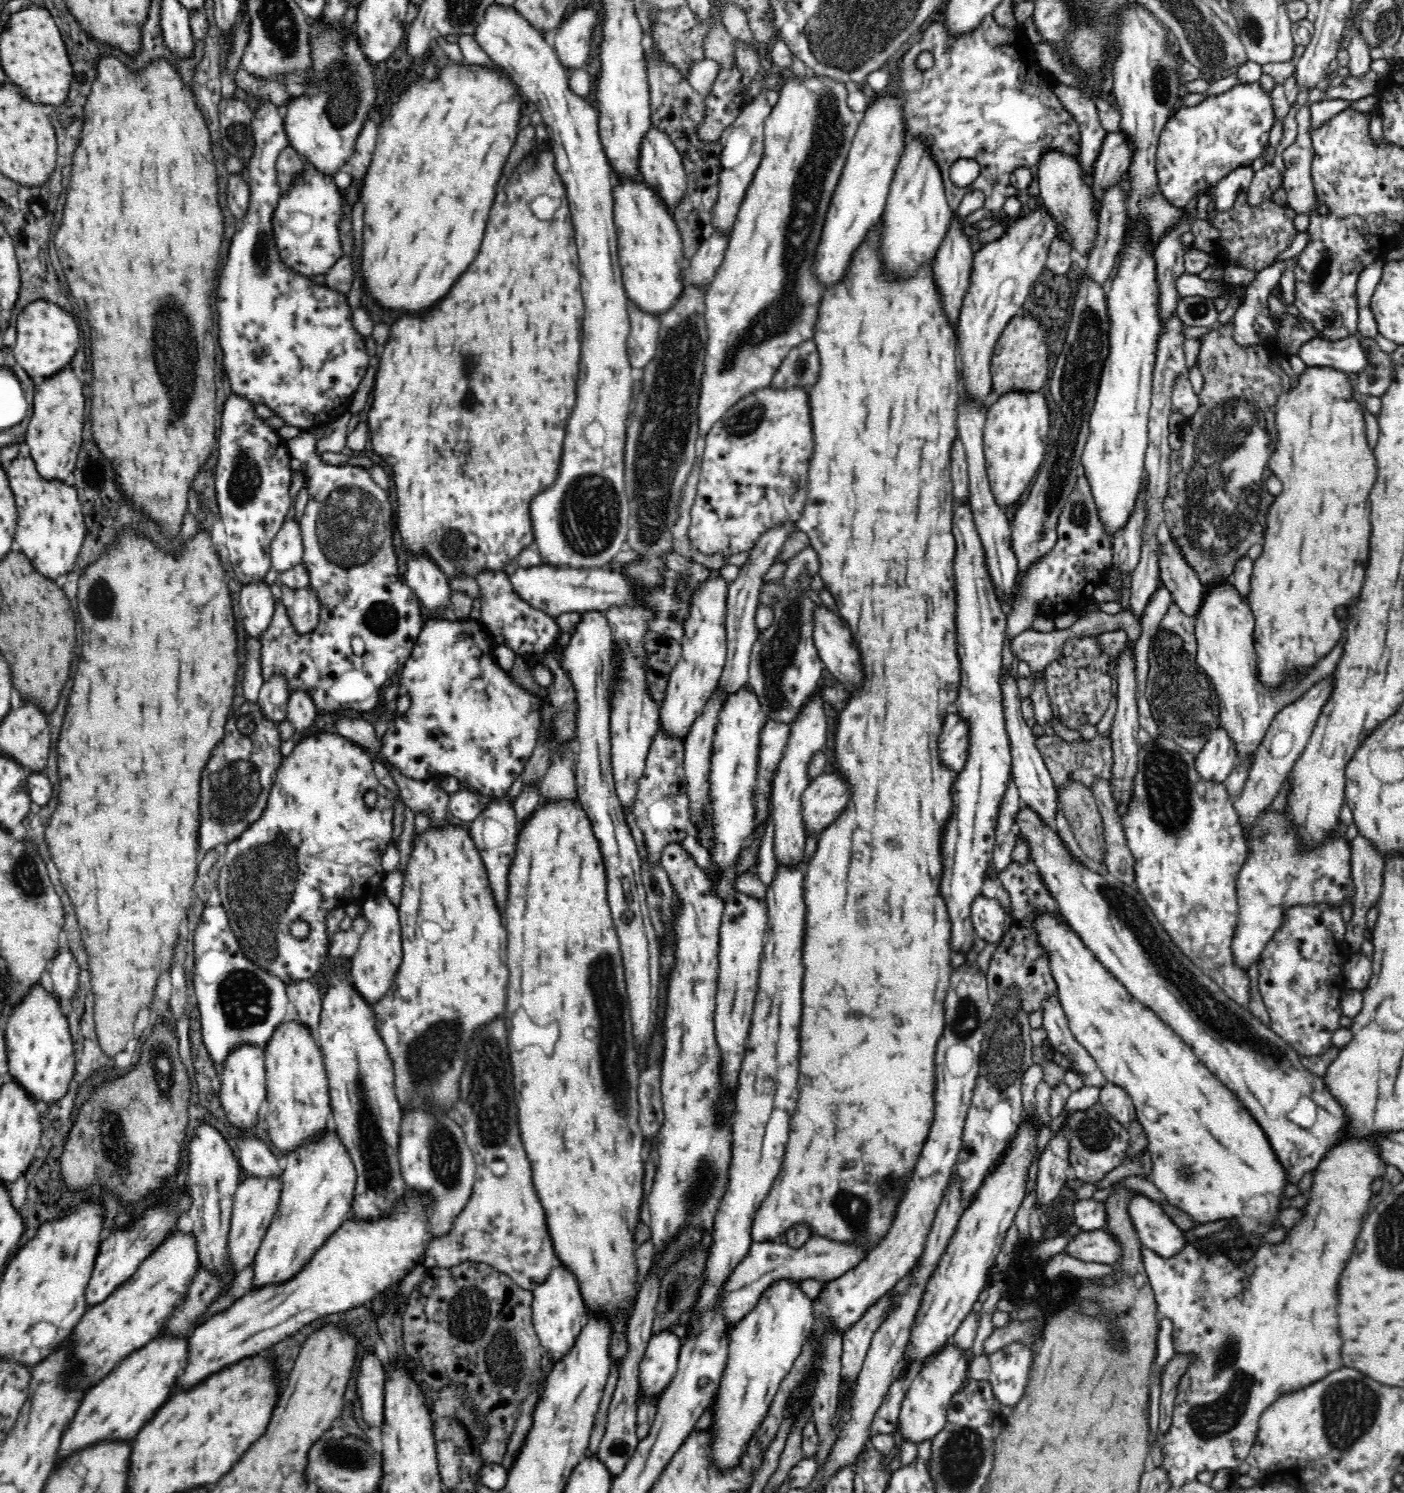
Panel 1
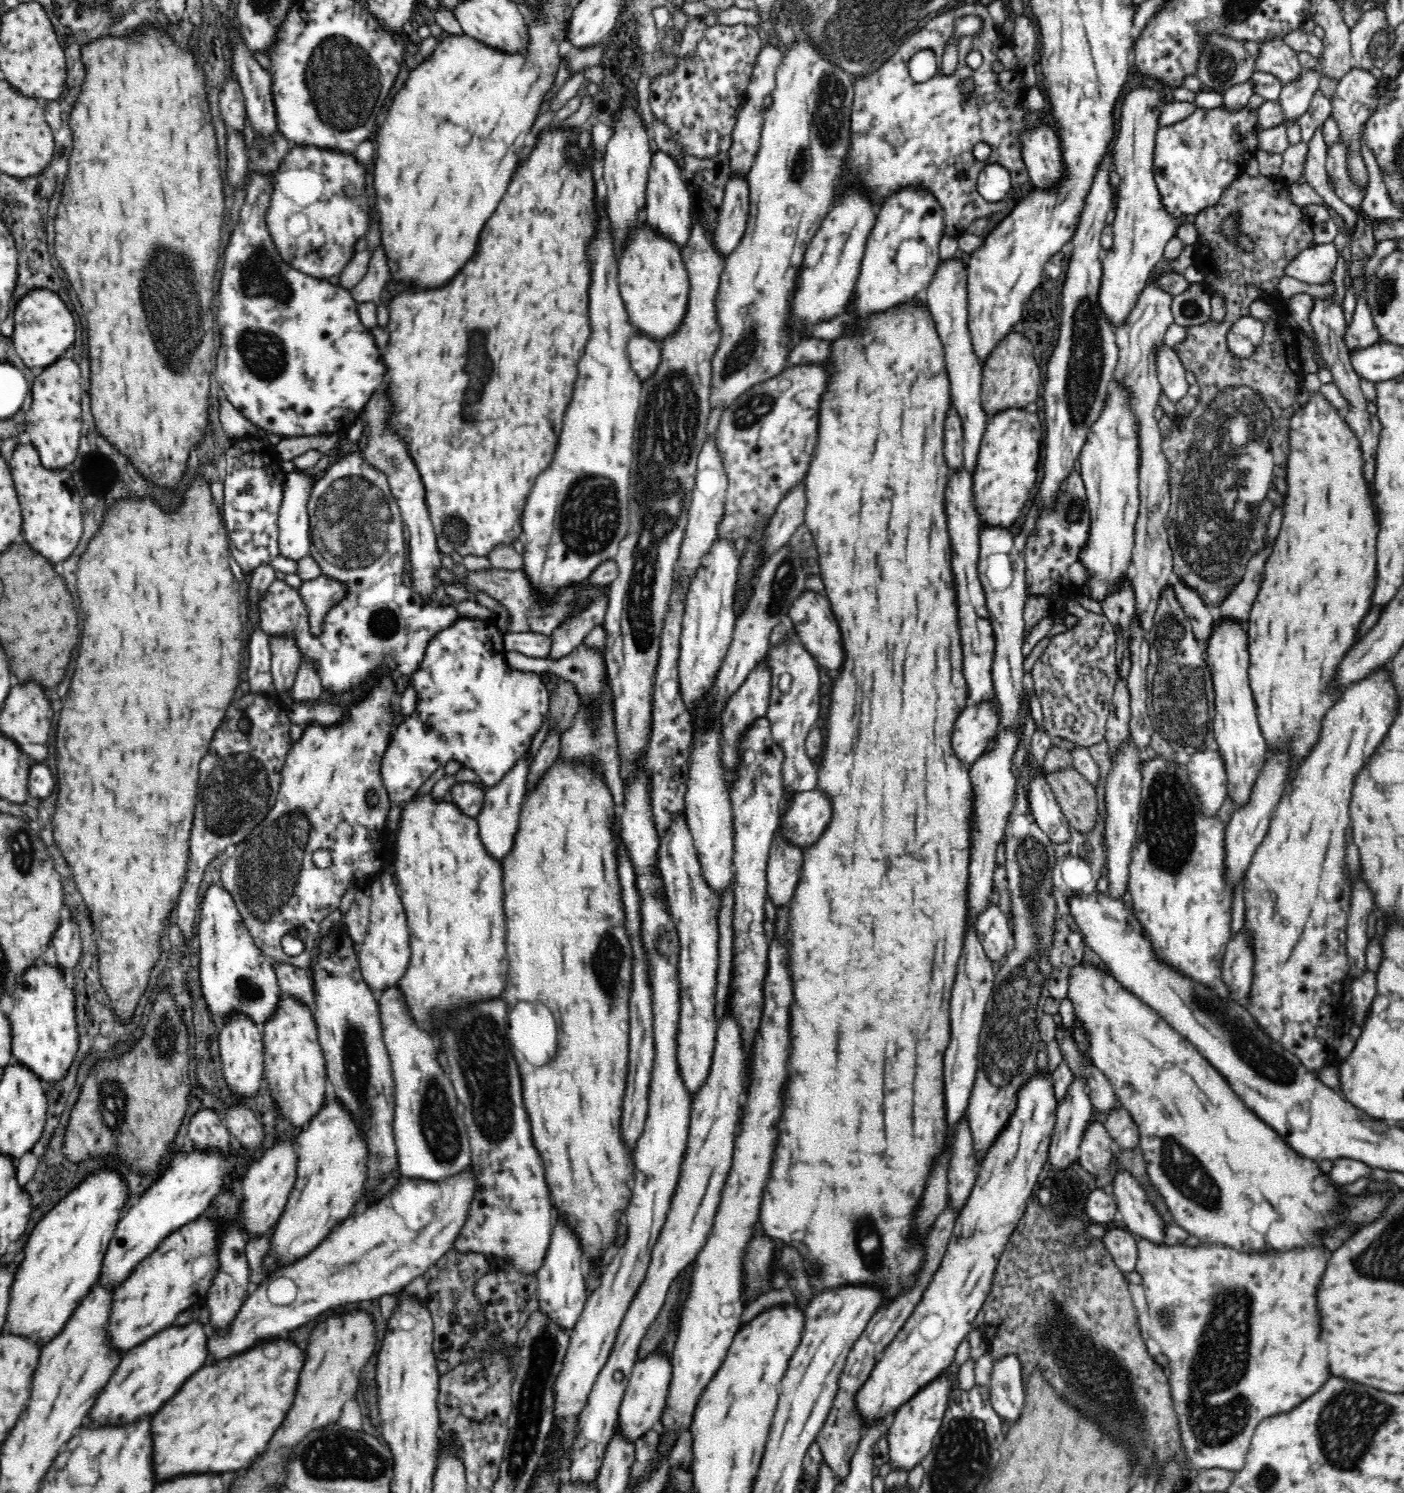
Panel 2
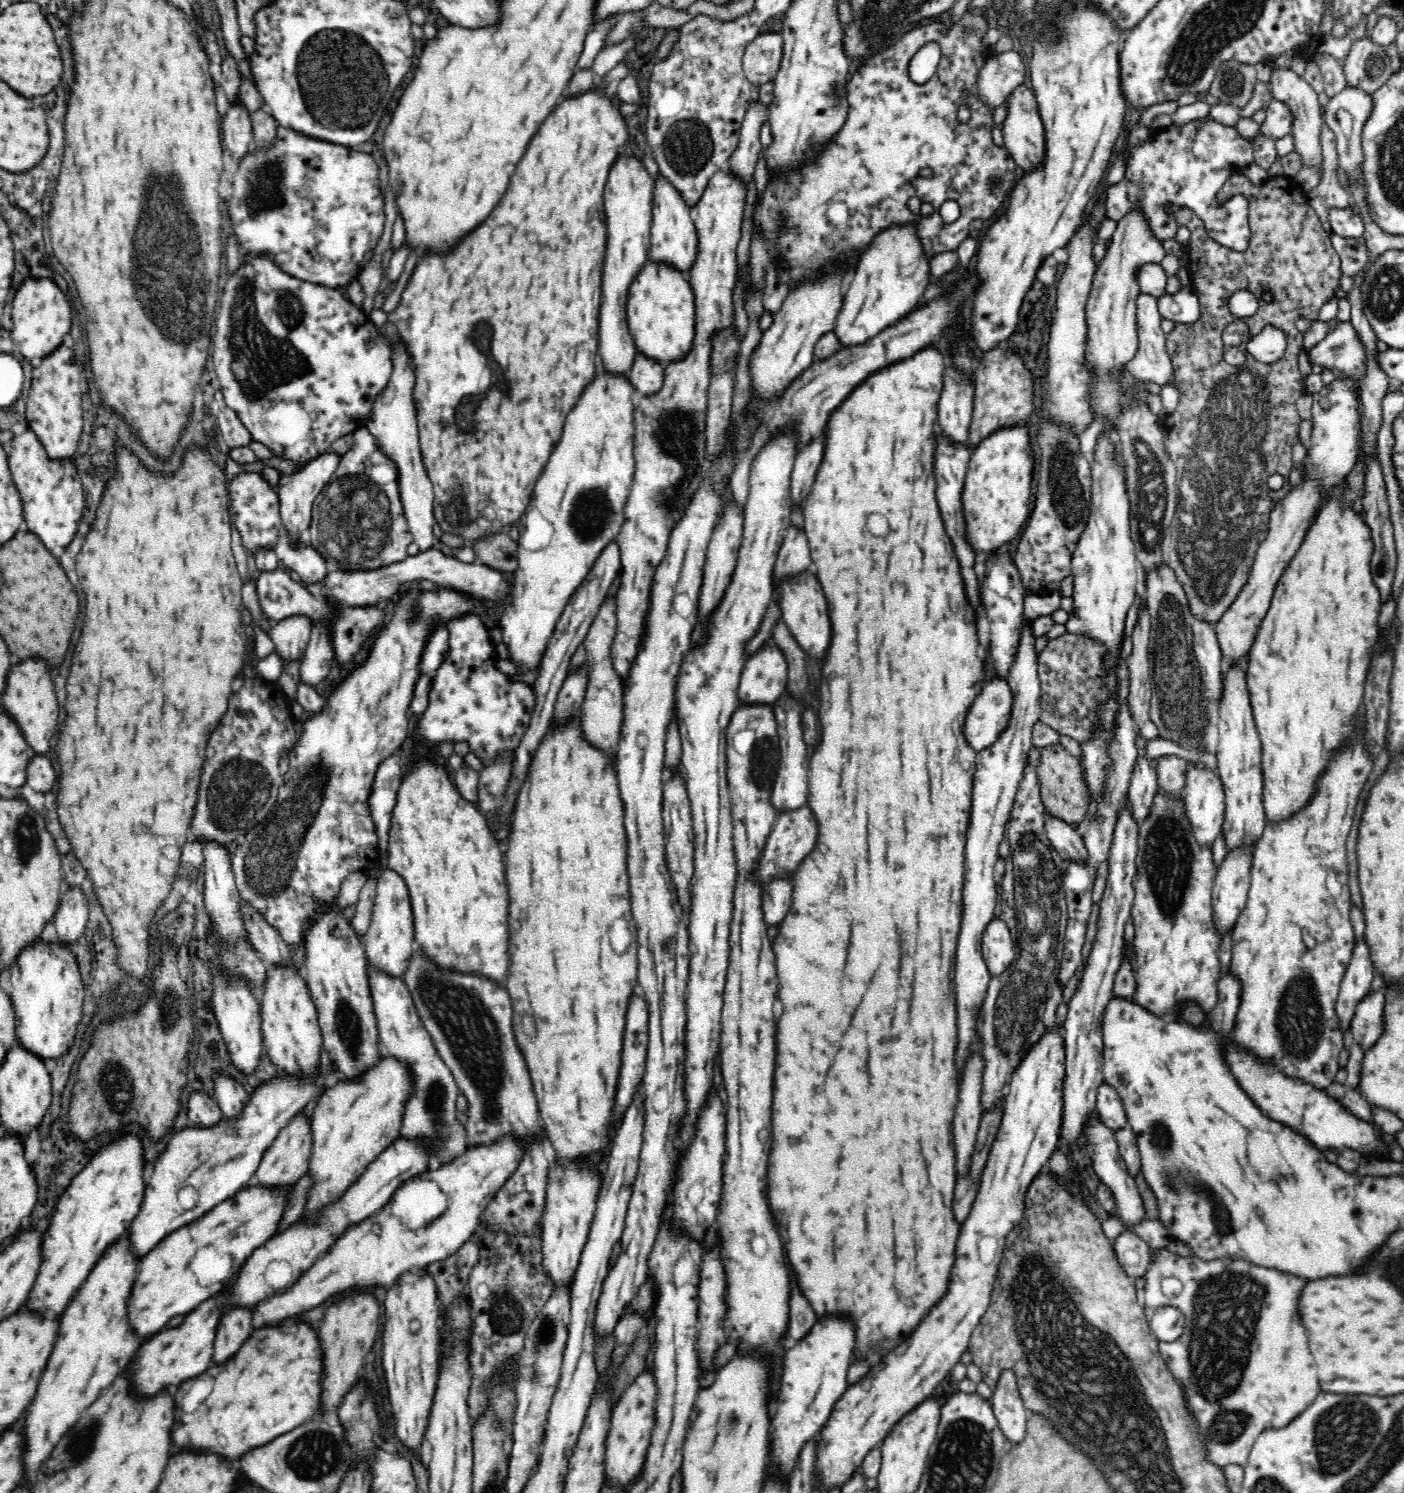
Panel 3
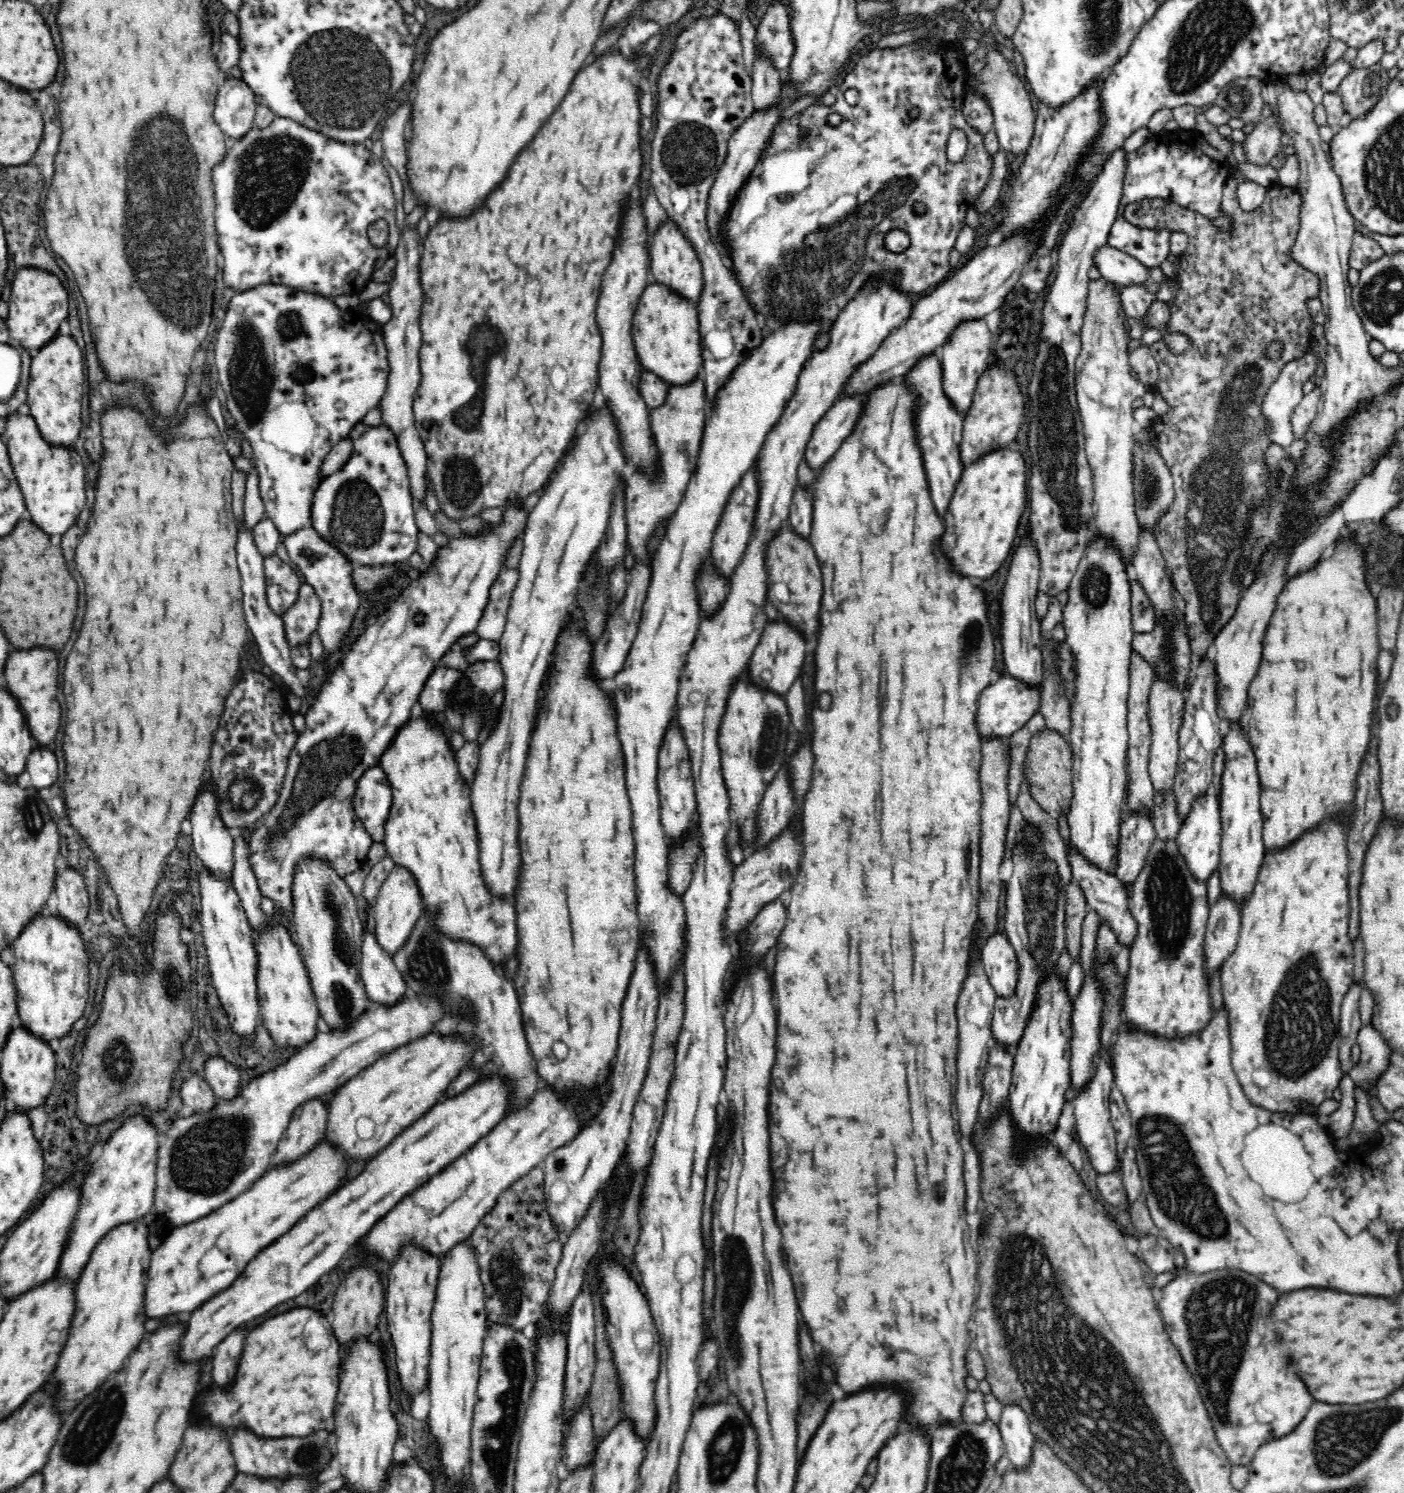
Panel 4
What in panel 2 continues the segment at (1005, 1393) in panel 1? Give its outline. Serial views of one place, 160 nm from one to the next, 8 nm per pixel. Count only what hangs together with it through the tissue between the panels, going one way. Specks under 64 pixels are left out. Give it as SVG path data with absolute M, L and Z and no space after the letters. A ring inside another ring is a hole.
M1008 1355L998 1359L993 1364L988 1387L994 1411L1002 1421L1015 1423L1024 1406L1024 1384L1018 1357Z

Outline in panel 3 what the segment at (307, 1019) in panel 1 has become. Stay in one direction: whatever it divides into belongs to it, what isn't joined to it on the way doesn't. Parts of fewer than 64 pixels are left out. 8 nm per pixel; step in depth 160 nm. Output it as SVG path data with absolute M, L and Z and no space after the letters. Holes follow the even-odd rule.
M242 899L240 915L252 946L262 952L266 962L270 962L268 968L284 966L290 962L290 946L274 927L265 922L265 916L257 908Z

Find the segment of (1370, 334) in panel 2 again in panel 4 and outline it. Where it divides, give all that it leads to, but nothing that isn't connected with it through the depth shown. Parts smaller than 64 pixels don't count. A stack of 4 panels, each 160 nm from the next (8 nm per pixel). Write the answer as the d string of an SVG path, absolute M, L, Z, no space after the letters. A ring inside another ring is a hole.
M1308 351L1301 359L1288 361L1288 364L1280 371L1276 382L1269 386L1264 394L1262 406L1260 406L1260 414L1262 414L1264 425L1266 425L1266 435L1270 443L1289 448L1295 442L1291 416L1303 399L1302 386L1308 380L1310 381L1310 376L1315 376L1315 372L1316 358Z

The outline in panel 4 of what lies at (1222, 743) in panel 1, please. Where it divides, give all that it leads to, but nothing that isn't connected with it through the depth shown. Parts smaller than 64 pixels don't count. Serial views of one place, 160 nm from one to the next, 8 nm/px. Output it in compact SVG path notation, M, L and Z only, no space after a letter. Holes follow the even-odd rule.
M1210 789L1203 797L1194 801L1191 811L1183 820L1179 833L1175 838L1178 851L1182 853L1186 865L1188 865L1188 871L1196 881L1207 884L1207 880L1212 876L1212 873L1219 868L1221 836L1220 801L1213 789Z

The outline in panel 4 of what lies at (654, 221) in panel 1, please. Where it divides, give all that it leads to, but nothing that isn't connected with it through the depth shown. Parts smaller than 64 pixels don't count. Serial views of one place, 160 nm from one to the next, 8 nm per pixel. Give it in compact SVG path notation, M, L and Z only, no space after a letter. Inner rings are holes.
M651 280L635 308L632 328L634 348L644 371L660 377L670 387L690 384L702 375L703 360L707 355L702 346L699 312L696 305L692 305L688 300L677 296L667 286Z

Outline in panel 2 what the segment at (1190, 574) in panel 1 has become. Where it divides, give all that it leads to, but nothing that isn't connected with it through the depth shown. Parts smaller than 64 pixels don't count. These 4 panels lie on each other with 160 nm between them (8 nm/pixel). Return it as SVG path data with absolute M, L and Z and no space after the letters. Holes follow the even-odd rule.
M1173 579L1171 582L1175 595L1190 621L1195 641L1199 642L1199 646L1205 646L1206 649L1212 638L1214 617L1196 591L1186 587L1177 579Z

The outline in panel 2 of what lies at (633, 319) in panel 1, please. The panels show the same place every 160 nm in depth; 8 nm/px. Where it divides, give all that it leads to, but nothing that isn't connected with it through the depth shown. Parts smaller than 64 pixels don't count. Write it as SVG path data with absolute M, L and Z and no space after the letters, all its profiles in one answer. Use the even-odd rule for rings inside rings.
M634 334L627 342L626 356L638 378L641 381L648 380L661 361L660 342L646 335Z

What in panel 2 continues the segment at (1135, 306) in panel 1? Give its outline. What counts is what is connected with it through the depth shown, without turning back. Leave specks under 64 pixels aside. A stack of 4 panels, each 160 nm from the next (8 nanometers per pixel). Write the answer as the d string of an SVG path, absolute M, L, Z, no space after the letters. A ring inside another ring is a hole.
M1112 384L1098 420L1090 427L1087 440L1079 454L1081 477L1085 482L1088 506L1090 509L1090 528L1088 540L1080 548L1076 560L1081 563L1087 577L1080 588L1080 595L1101 602L1110 595L1117 593L1124 581L1130 581L1132 573L1131 558L1135 545L1135 524L1138 518L1138 464L1140 449L1138 441L1138 423L1128 407L1128 391L1122 385Z

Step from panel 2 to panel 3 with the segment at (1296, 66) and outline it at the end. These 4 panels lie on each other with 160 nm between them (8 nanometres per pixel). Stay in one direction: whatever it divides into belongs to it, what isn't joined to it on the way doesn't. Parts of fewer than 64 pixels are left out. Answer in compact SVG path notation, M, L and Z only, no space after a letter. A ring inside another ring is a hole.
M1291 68L1289 70L1277 70L1271 73L1272 96L1273 99L1288 105L1290 113L1292 113L1292 135L1294 152L1298 153L1302 161L1302 167L1306 166L1311 170L1317 170L1321 174L1321 181L1326 176L1326 169L1324 169L1324 156L1321 147L1321 130L1324 126L1325 119L1320 113L1320 105L1318 104L1318 95L1312 89L1304 78L1298 77L1295 71Z

